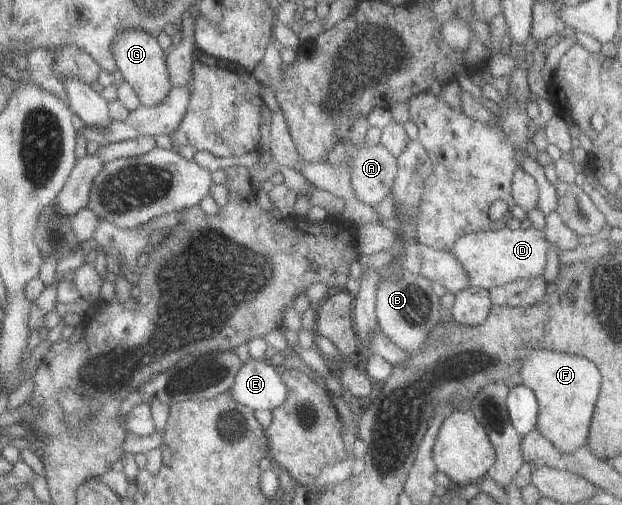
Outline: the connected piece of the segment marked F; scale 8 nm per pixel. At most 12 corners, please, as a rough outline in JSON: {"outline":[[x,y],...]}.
{"outline":[[523,351],[535,429],[556,450],[586,447],[600,376],[578,355]]}

